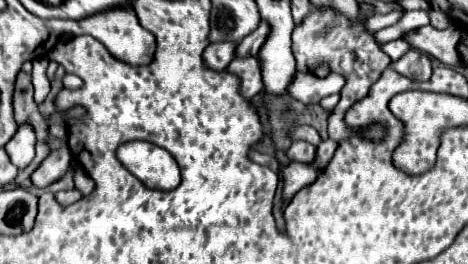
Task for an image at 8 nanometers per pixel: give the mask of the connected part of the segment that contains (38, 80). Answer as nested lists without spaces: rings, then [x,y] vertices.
[[[48,56],[33,60],[31,81],[34,87],[34,101],[37,105],[40,105],[50,92],[50,81],[46,75],[49,62]]]

